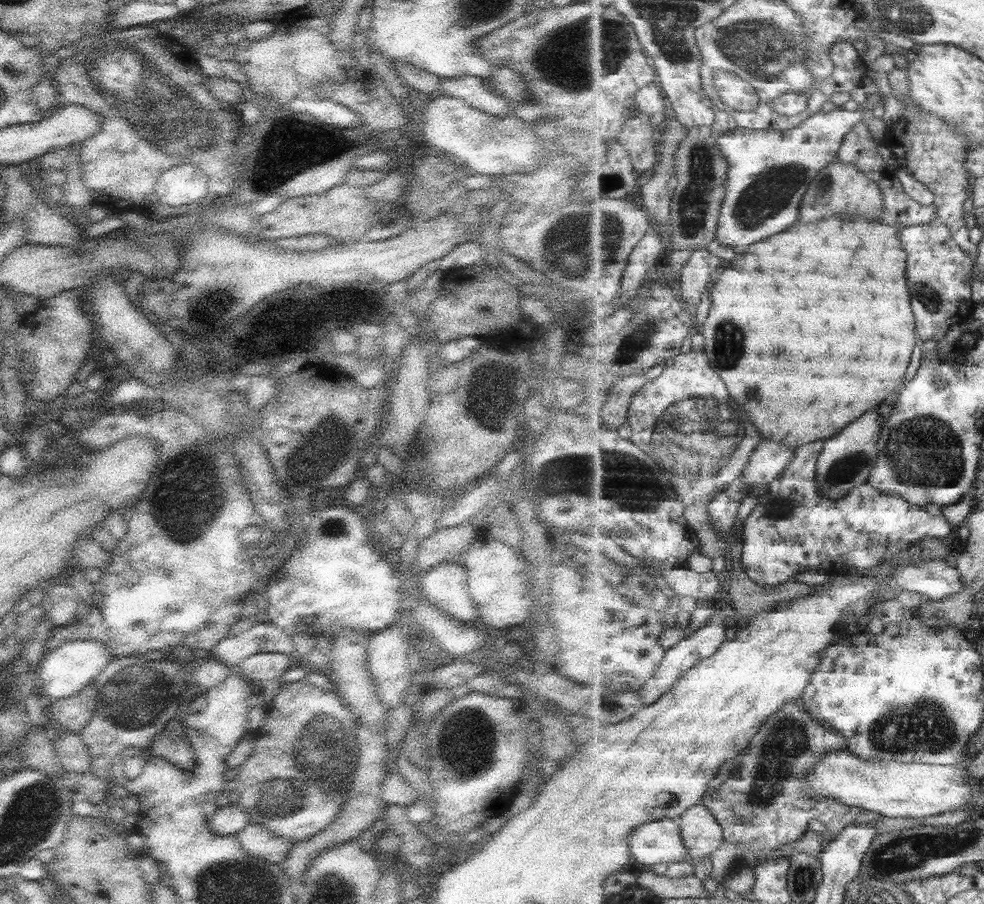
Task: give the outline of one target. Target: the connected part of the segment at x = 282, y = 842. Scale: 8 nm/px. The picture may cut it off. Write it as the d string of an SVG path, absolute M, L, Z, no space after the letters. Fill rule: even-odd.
M261 825L246 826L238 835L242 848L256 858L281 864L294 847L292 840L274 835L267 827Z

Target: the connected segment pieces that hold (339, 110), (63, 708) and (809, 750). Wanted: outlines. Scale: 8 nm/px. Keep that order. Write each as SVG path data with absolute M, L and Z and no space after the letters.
M324 99L324 102L310 102L305 104L307 111L314 118L336 128L353 128L361 122L358 114L339 102Z
M93 681L74 696L54 700L50 706L52 716L48 724L51 728L61 727L79 733L94 717L98 693L100 690Z
M800 700L788 702L780 712L772 714L770 722L762 728L762 734L753 738L748 756L743 756L732 774L720 789L706 795L703 804L713 812L726 832L726 839L732 843L742 843L748 849L754 849L760 856L771 858L775 851L788 851L788 846L805 836L812 820L826 825L831 838L838 837L846 827L858 824L862 820L862 808L850 807L834 798L813 792L807 786L807 774L815 764L823 760L830 752L839 752L849 748L849 739L838 730L820 723L810 712L802 710Z

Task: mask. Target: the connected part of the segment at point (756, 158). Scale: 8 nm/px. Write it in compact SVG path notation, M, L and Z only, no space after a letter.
M839 108L815 114L792 130L736 128L730 134L717 136L730 161L730 172L716 241L740 254L749 246L790 230L790 224L798 222L798 208L802 208L800 204L815 177L838 159L846 136L860 122L864 122L864 109L846 111Z

